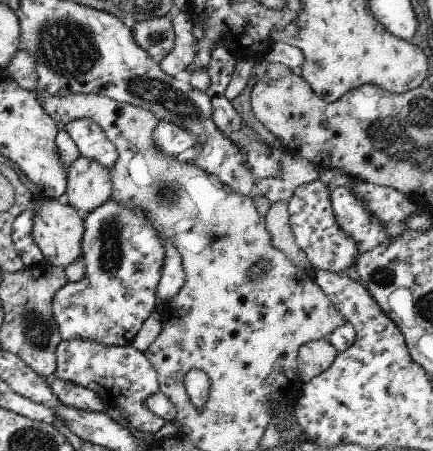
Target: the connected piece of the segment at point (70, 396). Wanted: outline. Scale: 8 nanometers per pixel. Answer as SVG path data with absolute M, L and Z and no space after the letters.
M55 377L51 383L51 389L54 389L57 401L67 407L95 412L106 410L106 405L100 396L87 387Z

